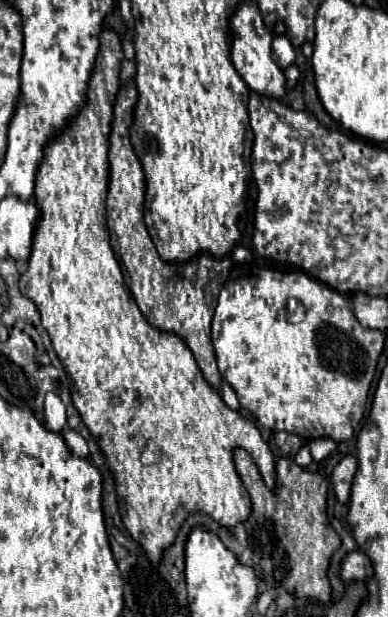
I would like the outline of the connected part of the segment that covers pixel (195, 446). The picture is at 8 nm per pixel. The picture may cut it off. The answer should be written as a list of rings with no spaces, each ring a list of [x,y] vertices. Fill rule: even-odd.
[[[104,31],[100,43],[100,57],[88,87],[88,103],[80,109],[70,127],[46,147],[44,161],[36,173],[34,199],[42,211],[42,217],[34,231],[28,269],[20,277],[20,291],[36,303],[42,317],[42,327],[48,331],[54,351],[68,373],[74,407],[108,459],[116,479],[120,515],[128,533],[146,551],[150,561],[158,561],[158,557],[162,557],[162,549],[174,543],[182,523],[192,513],[204,513],[228,531],[234,531],[238,523],[244,523],[250,517],[250,497],[236,473],[234,449],[240,447],[250,453],[260,469],[262,479],[266,481],[266,487],[272,491],[276,489],[276,461],[256,425],[246,421],[240,413],[228,409],[220,393],[208,385],[186,343],[180,337],[162,333],[146,323],[130,289],[124,283],[106,227],[110,129],[114,121],[114,101],[120,89],[120,65],[124,55],[114,31]],[[116,397],[120,399],[118,405],[114,403]],[[148,439],[158,443],[162,461],[158,465],[144,467],[140,463],[140,451]]]

